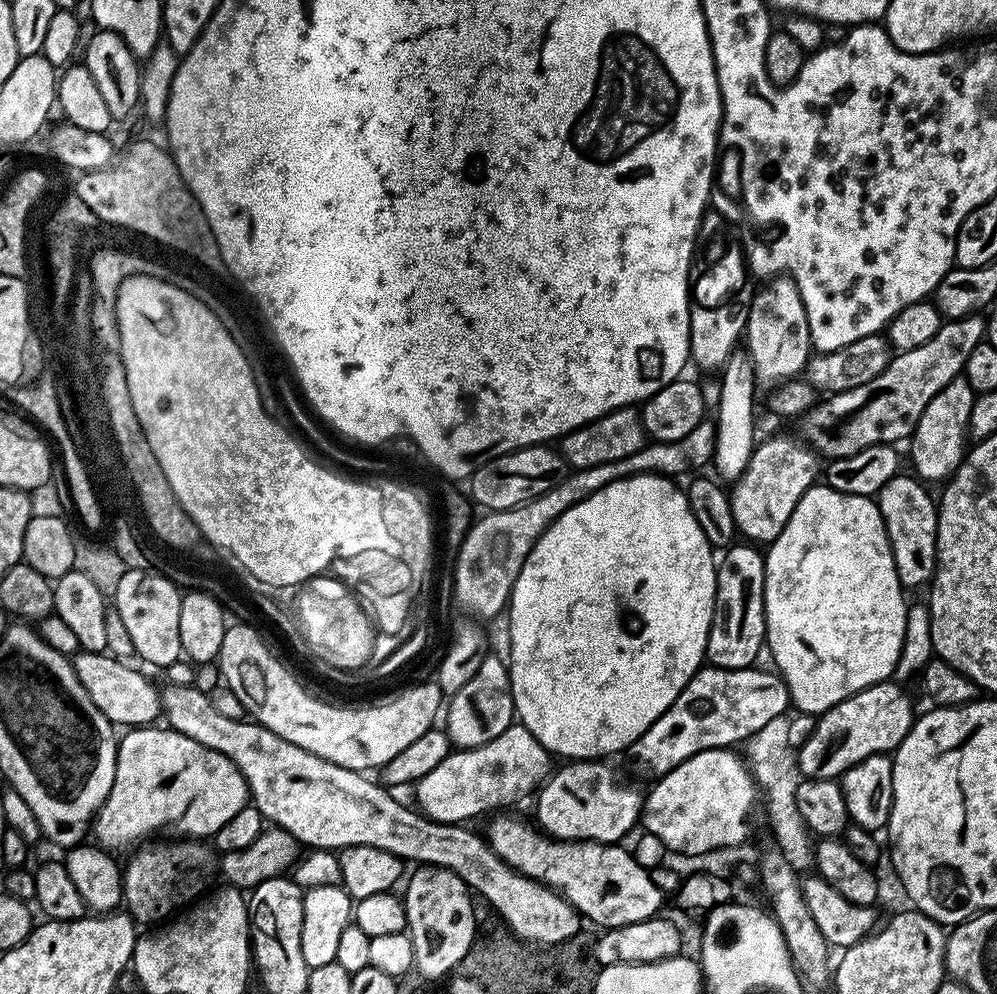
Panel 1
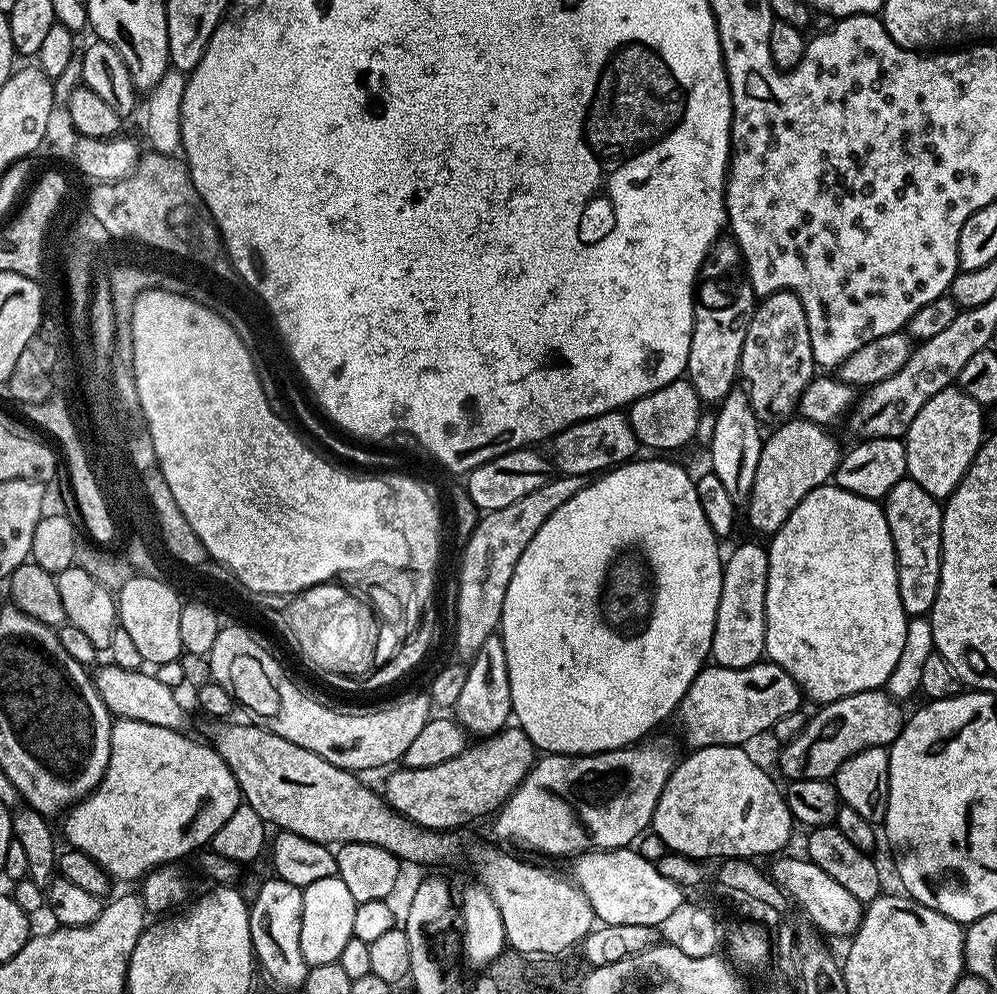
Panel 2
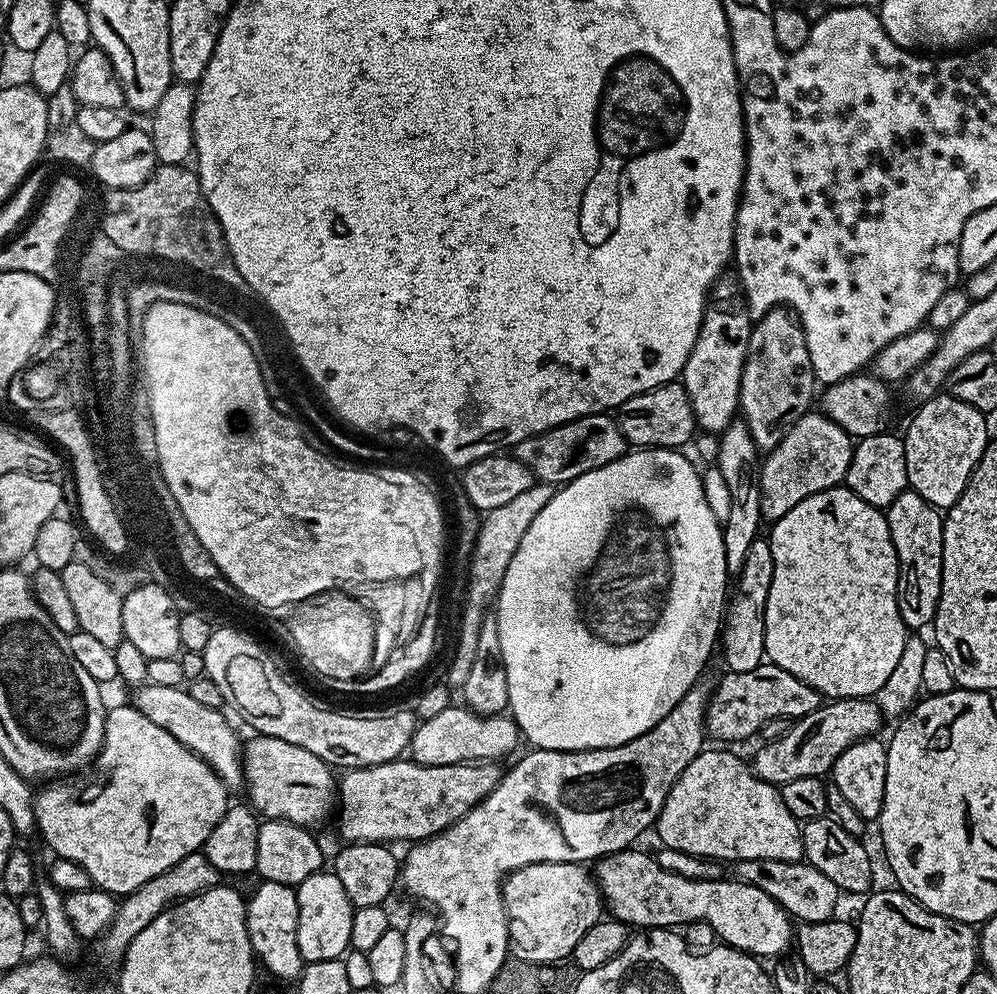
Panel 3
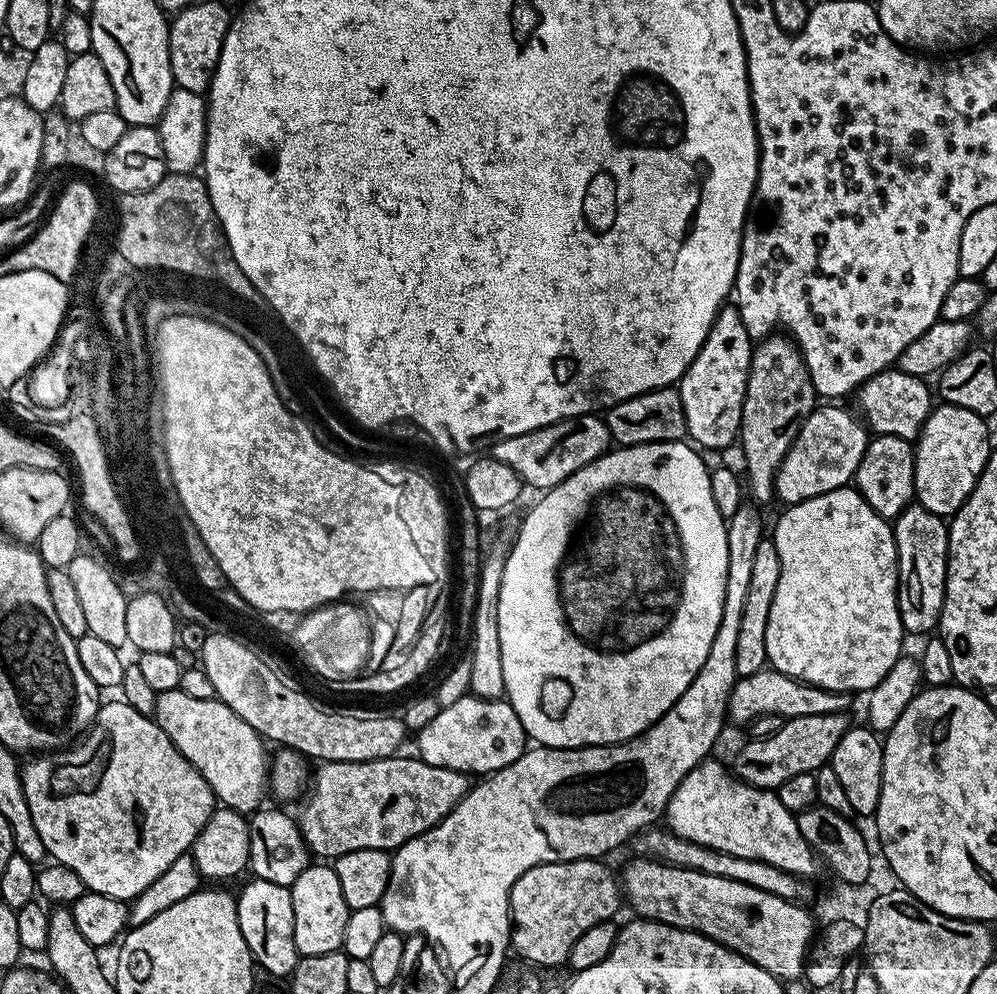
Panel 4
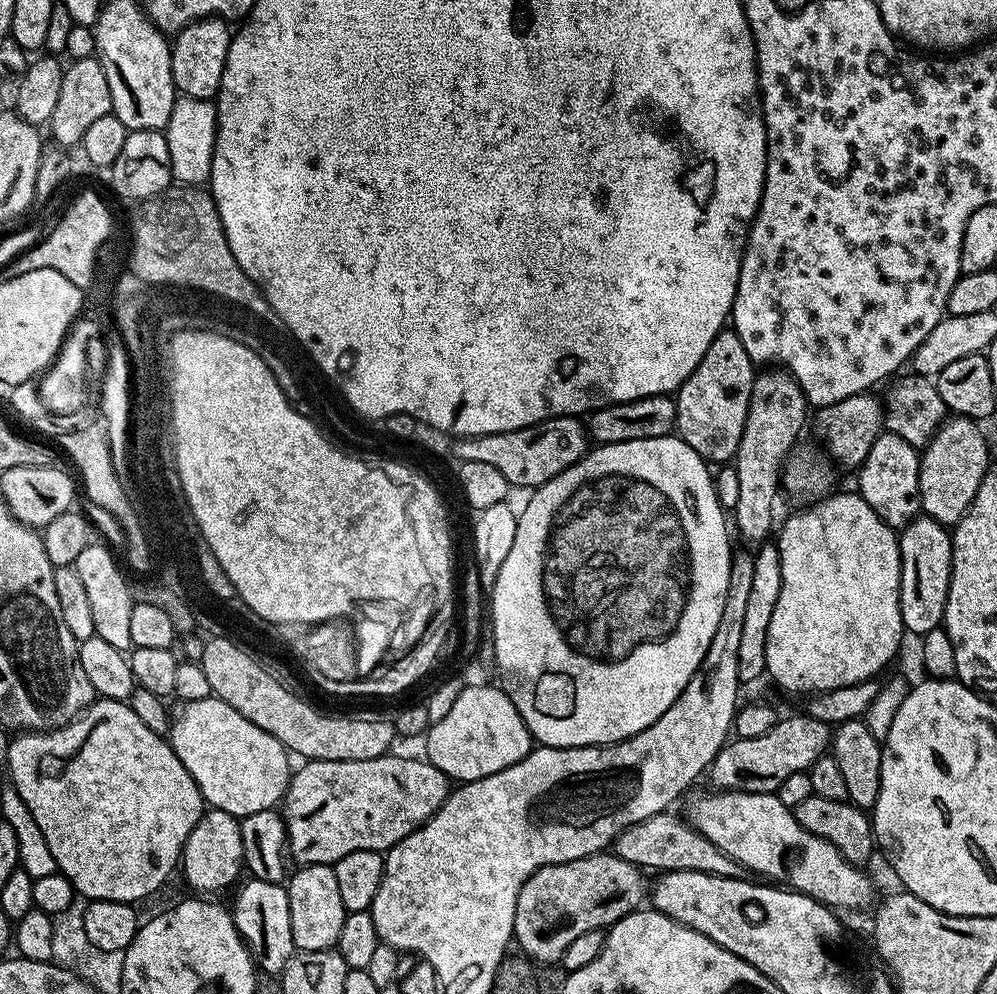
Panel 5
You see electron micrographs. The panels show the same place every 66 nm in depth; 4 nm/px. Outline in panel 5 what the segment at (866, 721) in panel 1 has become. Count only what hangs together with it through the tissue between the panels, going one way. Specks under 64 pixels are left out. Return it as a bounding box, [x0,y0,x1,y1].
[707,714,830,793]

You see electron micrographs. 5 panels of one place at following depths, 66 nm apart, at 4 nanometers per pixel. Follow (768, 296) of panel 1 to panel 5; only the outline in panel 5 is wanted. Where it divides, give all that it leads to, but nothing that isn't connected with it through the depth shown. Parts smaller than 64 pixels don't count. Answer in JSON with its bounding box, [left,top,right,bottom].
[734,366,810,546]

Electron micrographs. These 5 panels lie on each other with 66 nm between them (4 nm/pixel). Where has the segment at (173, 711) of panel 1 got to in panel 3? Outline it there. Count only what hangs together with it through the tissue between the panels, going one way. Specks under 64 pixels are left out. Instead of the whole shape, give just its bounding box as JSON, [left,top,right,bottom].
[242,734,602,965]

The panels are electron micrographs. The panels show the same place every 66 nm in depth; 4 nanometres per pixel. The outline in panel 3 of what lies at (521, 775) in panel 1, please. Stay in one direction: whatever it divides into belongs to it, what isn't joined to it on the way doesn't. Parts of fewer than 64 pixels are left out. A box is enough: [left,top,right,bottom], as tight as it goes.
[338,758,502,844]

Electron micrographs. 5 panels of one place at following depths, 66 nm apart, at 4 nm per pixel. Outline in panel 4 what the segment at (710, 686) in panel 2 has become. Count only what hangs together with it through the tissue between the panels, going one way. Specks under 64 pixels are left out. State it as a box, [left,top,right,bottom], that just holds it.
[727,666,853,726]

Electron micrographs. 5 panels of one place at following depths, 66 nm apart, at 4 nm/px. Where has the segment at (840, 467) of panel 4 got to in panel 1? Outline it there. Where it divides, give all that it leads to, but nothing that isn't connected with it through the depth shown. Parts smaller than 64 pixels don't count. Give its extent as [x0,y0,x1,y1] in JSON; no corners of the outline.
[730,436,822,546]

